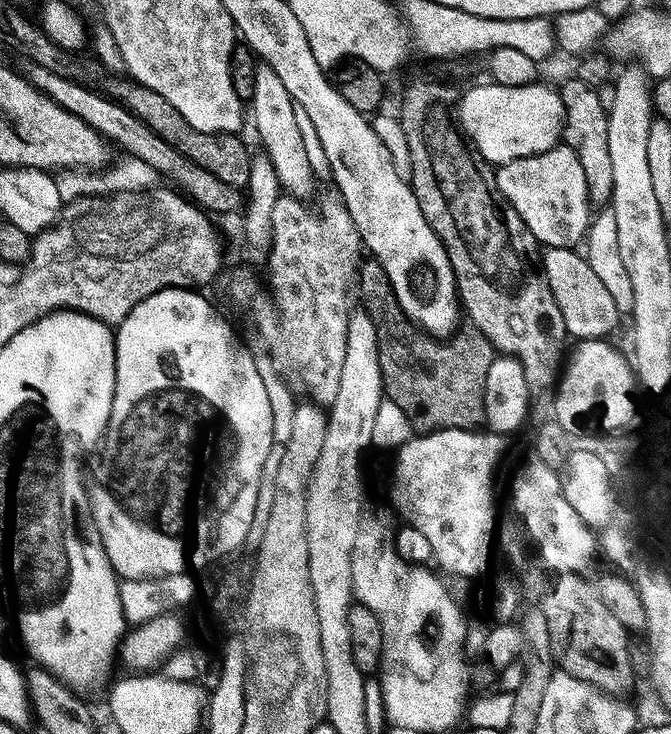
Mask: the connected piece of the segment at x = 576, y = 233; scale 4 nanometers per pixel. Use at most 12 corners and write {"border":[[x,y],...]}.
{"border":[[560,142],[494,175],[504,201],[550,248],[590,223],[578,154]]}

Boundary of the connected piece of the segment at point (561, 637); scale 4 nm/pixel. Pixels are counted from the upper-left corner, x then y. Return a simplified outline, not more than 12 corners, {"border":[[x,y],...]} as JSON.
{"border":[[565,572],[548,629],[561,669],[611,696],[638,683],[595,579]]}

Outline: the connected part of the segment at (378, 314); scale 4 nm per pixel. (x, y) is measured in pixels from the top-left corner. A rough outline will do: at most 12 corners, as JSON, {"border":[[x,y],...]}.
{"border":[[359,265],[386,399],[416,434],[484,424],[492,344],[417,328]]}

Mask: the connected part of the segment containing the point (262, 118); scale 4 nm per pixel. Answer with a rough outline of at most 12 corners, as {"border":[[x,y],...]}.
{"border":[[254,70],[250,124],[281,189],[312,192],[312,156],[286,86]]}

